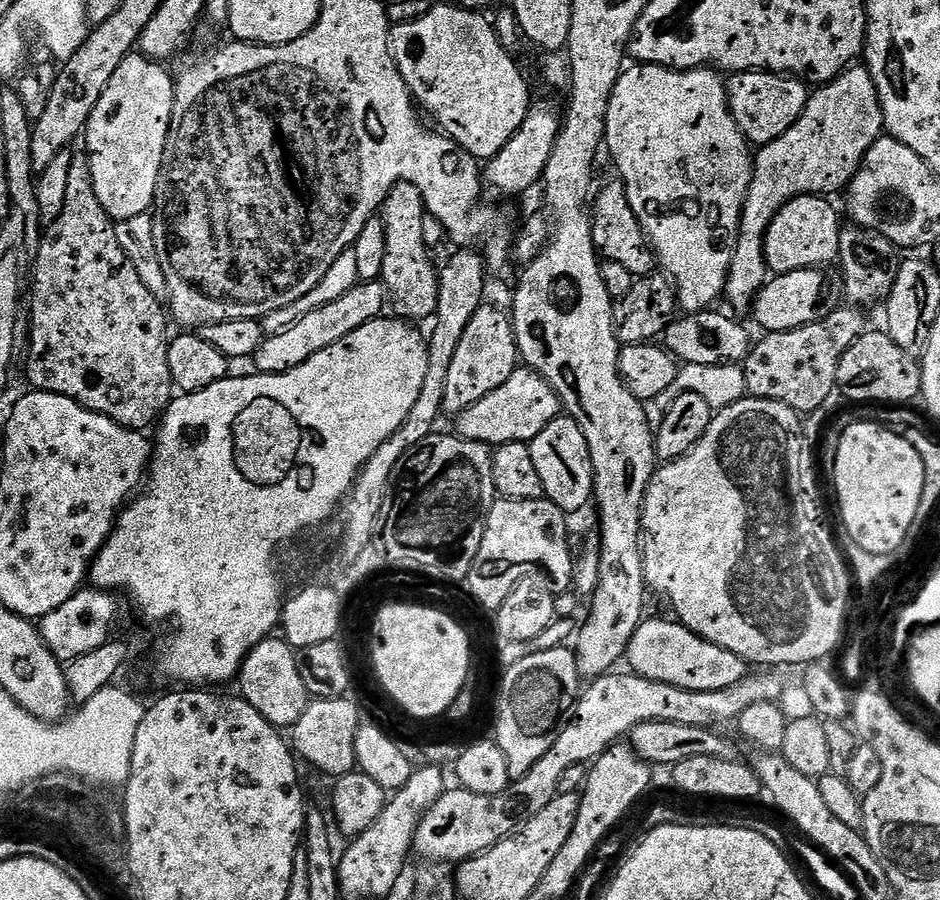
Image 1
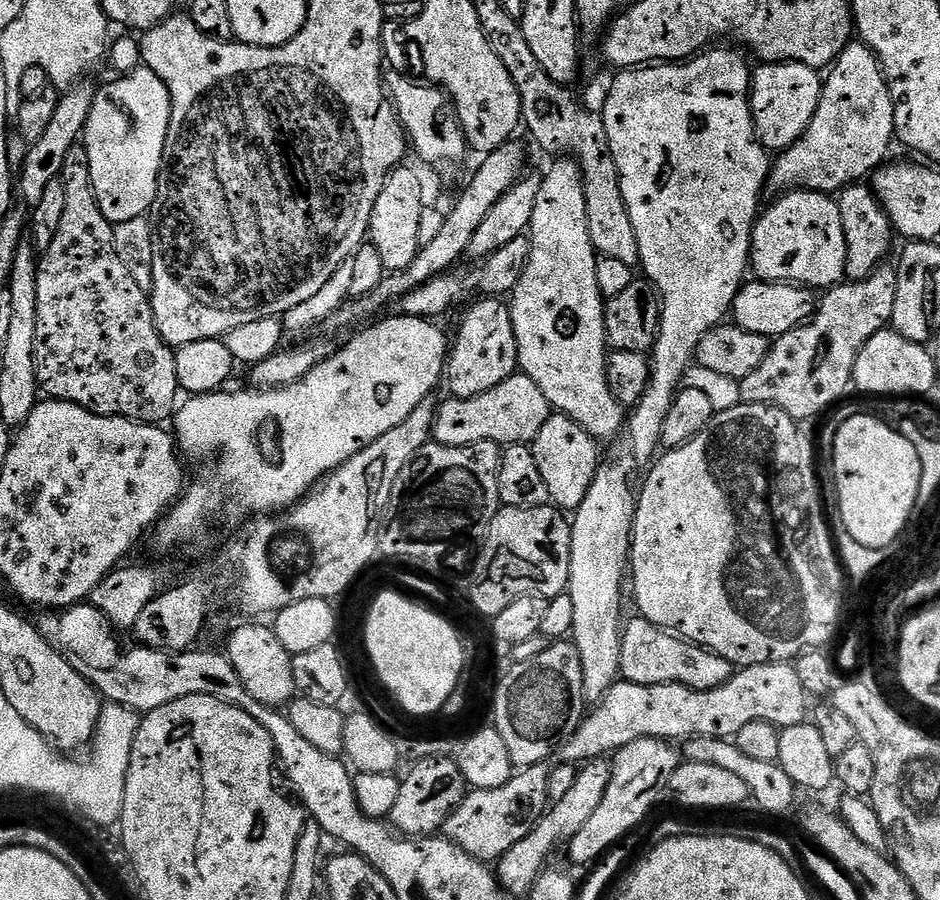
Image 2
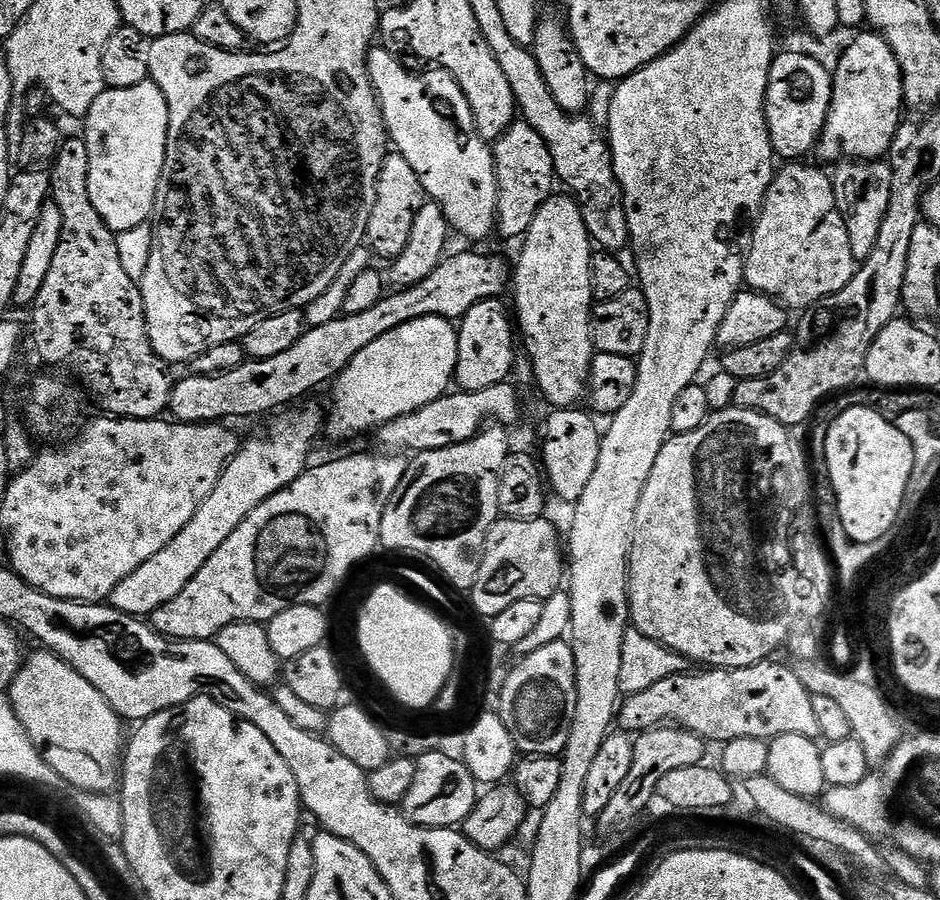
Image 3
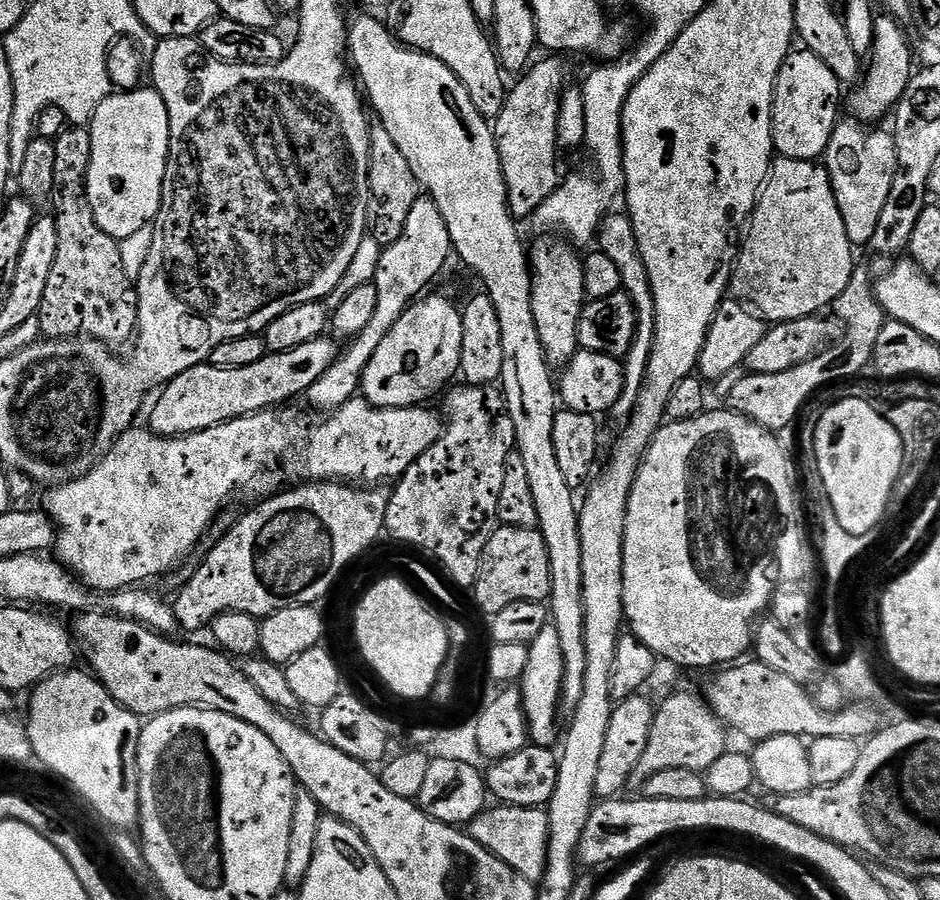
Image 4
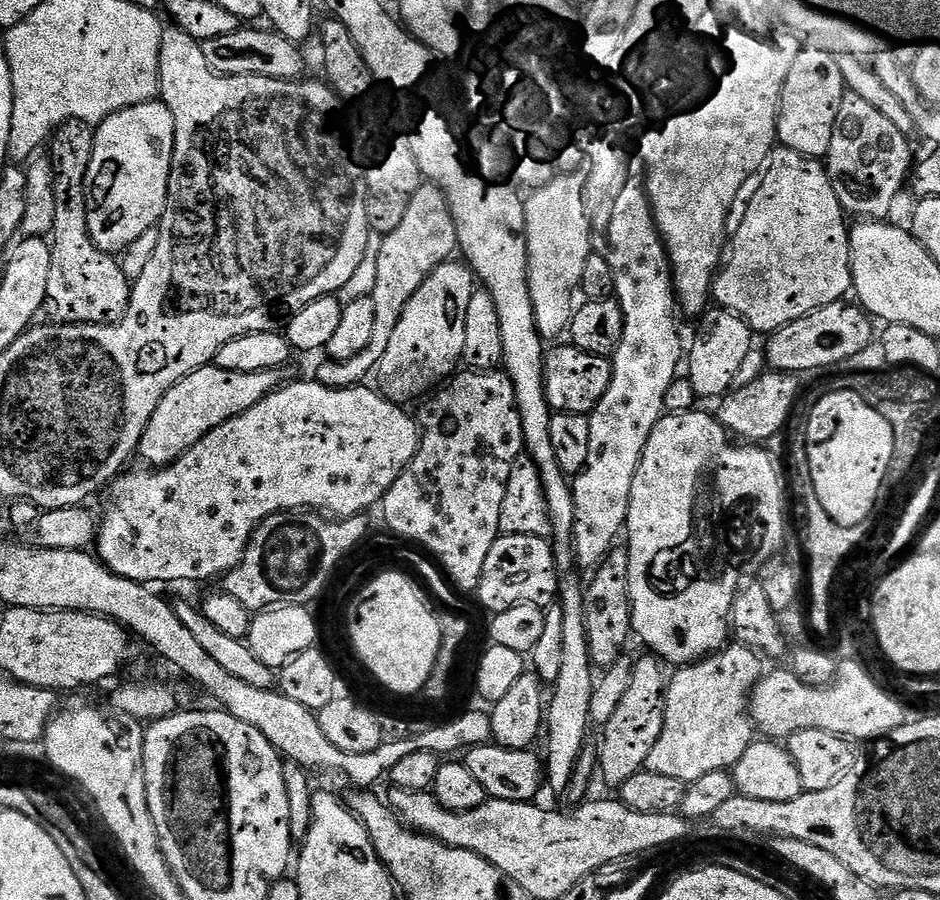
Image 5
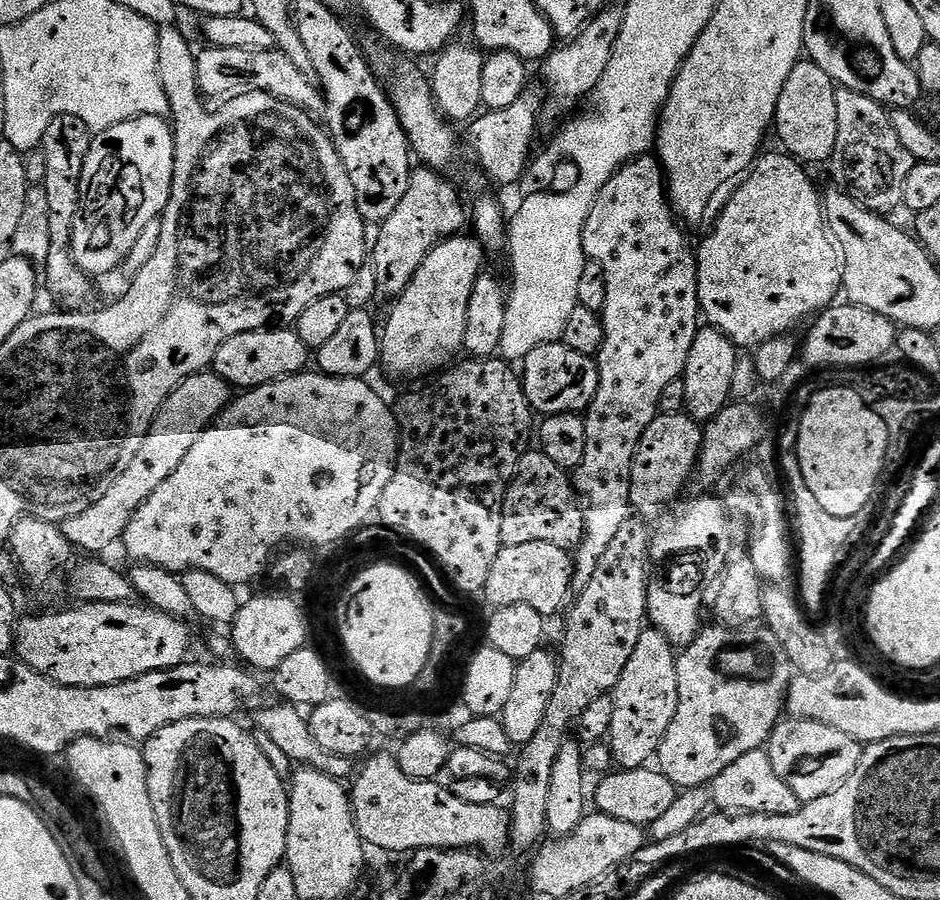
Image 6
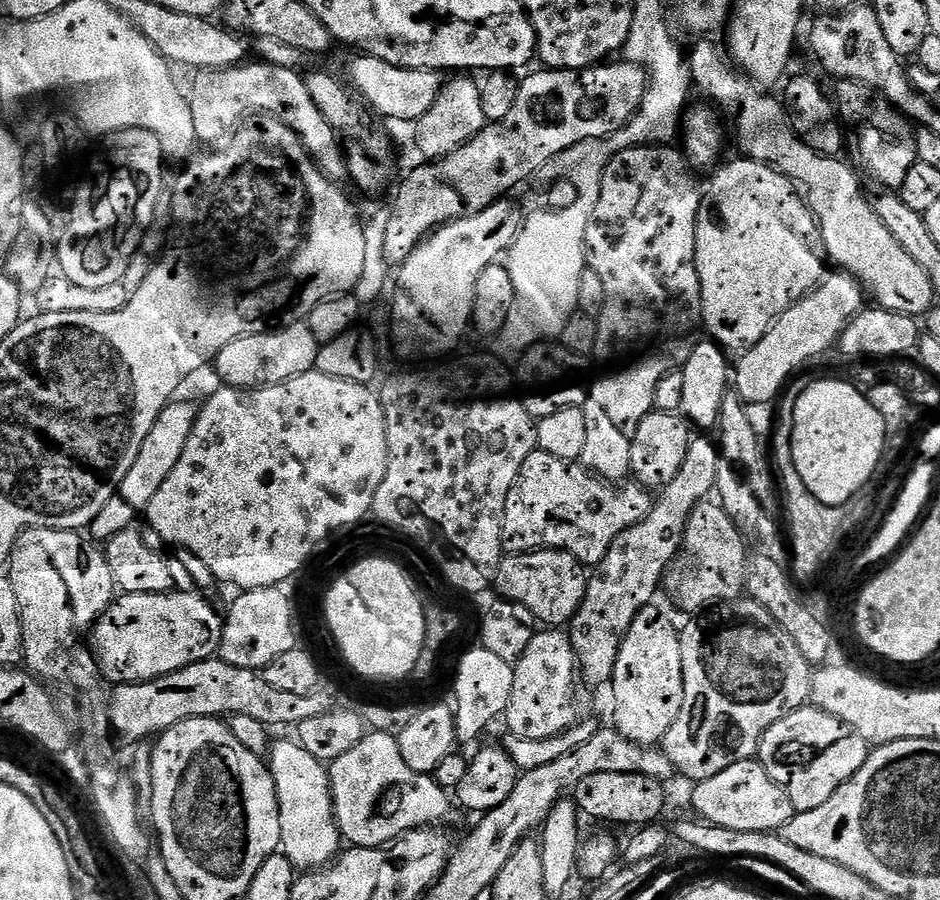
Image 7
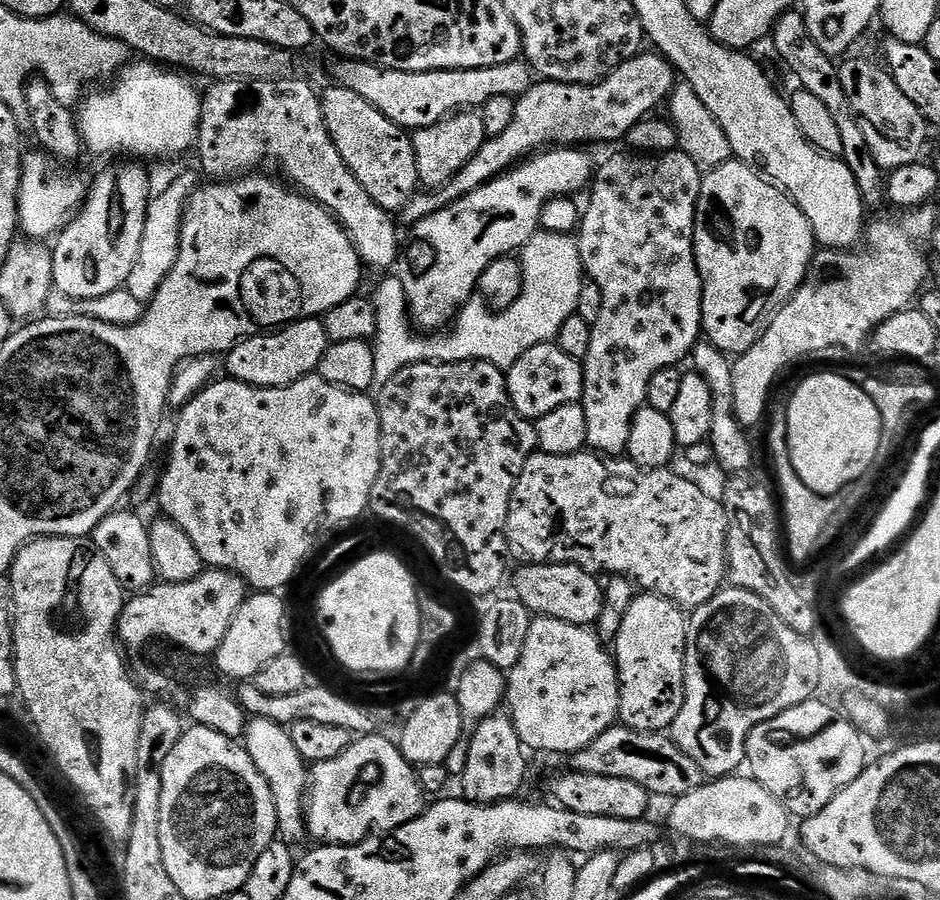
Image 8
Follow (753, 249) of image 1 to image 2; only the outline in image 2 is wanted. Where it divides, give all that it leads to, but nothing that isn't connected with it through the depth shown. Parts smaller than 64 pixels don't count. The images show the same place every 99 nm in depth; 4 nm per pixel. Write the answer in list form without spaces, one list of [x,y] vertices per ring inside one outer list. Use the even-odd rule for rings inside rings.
[[[850,42],[842,50],[835,64],[831,65],[828,74],[820,90],[818,110],[814,110],[814,118],[806,134],[802,134],[802,138],[798,138],[794,146],[779,153],[771,161],[766,188],[769,193],[773,192],[773,197],[779,198],[785,192],[797,190],[838,194],[850,184],[867,181],[876,169],[889,159],[888,151],[891,150],[892,144],[894,145],[896,134],[894,102],[892,89],[875,54],[863,42]]]

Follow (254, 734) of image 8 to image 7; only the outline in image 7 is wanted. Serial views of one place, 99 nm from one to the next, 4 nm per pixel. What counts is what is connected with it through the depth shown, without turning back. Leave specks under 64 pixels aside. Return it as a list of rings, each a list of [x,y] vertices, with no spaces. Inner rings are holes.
[[[289,738],[271,745],[266,763],[276,783],[283,856],[290,858],[297,870],[315,870],[331,864],[341,851],[342,837],[332,809],[332,783],[328,780],[325,761],[314,758],[314,754]]]

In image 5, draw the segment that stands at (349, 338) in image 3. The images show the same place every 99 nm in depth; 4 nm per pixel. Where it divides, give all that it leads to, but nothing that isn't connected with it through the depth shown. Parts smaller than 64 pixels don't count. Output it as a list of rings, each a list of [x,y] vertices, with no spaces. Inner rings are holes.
[[[205,366],[186,374],[186,378],[179,380],[158,402],[158,410],[154,410],[154,414],[140,439],[138,456],[141,456],[148,463],[145,465],[148,466],[172,464],[182,453],[193,448],[203,436],[210,434],[212,428],[222,426],[226,421],[240,416],[246,410],[250,410],[250,406],[258,406],[258,402],[262,402],[262,398],[275,392],[282,384],[280,375],[282,372],[279,368],[258,370],[254,374],[242,374],[234,370],[222,370],[215,366]]]

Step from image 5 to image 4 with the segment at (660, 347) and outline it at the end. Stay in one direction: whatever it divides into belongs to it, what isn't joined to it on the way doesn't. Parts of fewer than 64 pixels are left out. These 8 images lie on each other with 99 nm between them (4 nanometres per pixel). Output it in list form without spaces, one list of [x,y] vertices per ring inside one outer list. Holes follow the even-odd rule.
[[[609,214],[600,222],[600,231],[598,233],[598,248],[606,254],[606,258],[611,258],[614,266],[620,268],[622,274],[622,282],[624,283],[623,291],[628,293],[629,298],[634,302],[637,310],[636,317],[636,337],[632,343],[632,348],[628,355],[624,357],[622,363],[624,365],[624,389],[622,390],[622,398],[618,398],[618,402],[614,402],[610,416],[611,419],[627,421],[628,415],[634,410],[634,406],[640,397],[640,391],[644,385],[646,378],[646,370],[650,362],[650,354],[652,353],[652,343],[656,335],[654,334],[654,326],[656,325],[656,311],[654,310],[654,294],[650,286],[650,278],[646,266],[642,262],[642,254],[638,250],[638,242],[634,238],[634,226],[630,222],[630,218],[626,214]]]

